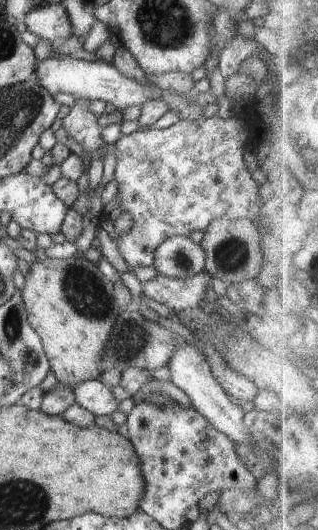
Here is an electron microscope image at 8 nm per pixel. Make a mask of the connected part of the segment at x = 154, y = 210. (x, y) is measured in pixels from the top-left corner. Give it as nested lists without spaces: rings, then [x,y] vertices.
[[[237,111],[229,119],[221,119],[218,116],[207,117],[202,116],[197,120],[180,120],[168,129],[155,129],[145,128],[144,131],[135,131],[130,135],[122,135],[122,137],[116,142],[115,157],[117,158],[117,165],[115,165],[115,181],[119,185],[118,195],[121,197],[121,207],[123,212],[130,213],[135,221],[132,229],[127,233],[121,235],[120,241],[117,241],[117,246],[121,256],[125,259],[125,262],[131,268],[149,267],[153,266],[155,262],[155,251],[159,245],[162,245],[167,239],[171,237],[181,235],[189,236],[190,233],[201,230],[206,231],[207,227],[218,218],[228,219],[247,219],[253,221],[259,225],[266,218],[261,207],[265,207],[266,202],[269,200],[266,188],[254,169],[252,157],[248,153],[248,147],[251,145],[252,137],[247,135],[247,125],[242,119],[242,115]]]

